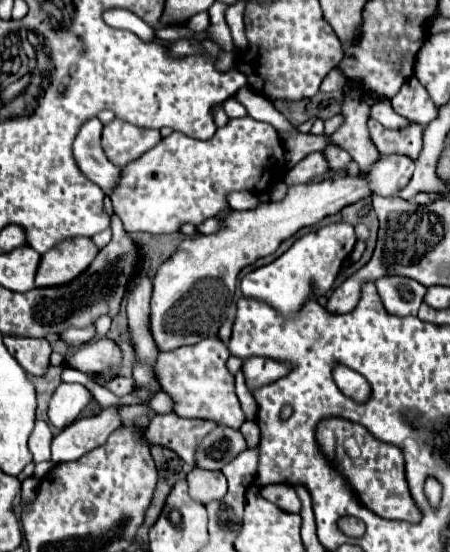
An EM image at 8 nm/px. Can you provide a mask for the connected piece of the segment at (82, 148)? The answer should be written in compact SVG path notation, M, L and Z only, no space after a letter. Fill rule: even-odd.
M97 117L89 119L79 129L79 135L73 143L73 155L75 161L79 163L79 169L109 195L111 191L117 189L121 181L121 169L107 159L101 147L101 131L103 131L101 121Z

